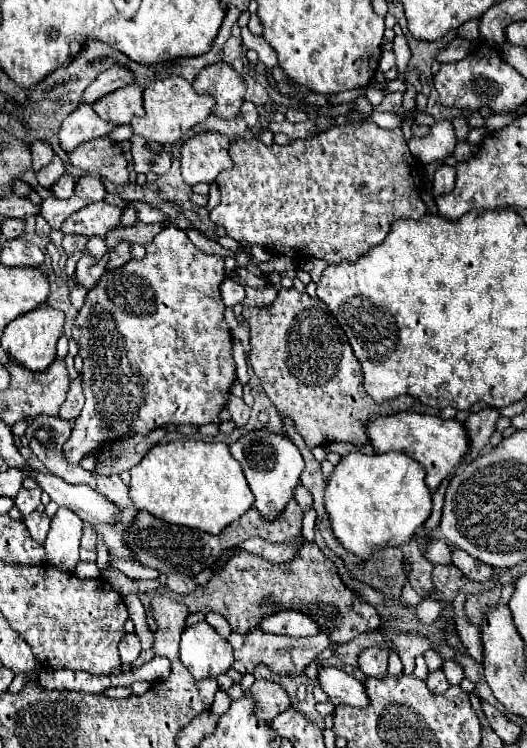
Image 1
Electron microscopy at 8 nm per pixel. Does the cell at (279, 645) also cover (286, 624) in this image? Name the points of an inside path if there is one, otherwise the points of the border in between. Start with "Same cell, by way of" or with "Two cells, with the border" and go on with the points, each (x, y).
Two cells, with the border (260, 627), (263, 632), (292, 636), (294, 639), (316, 636), (320, 631)

